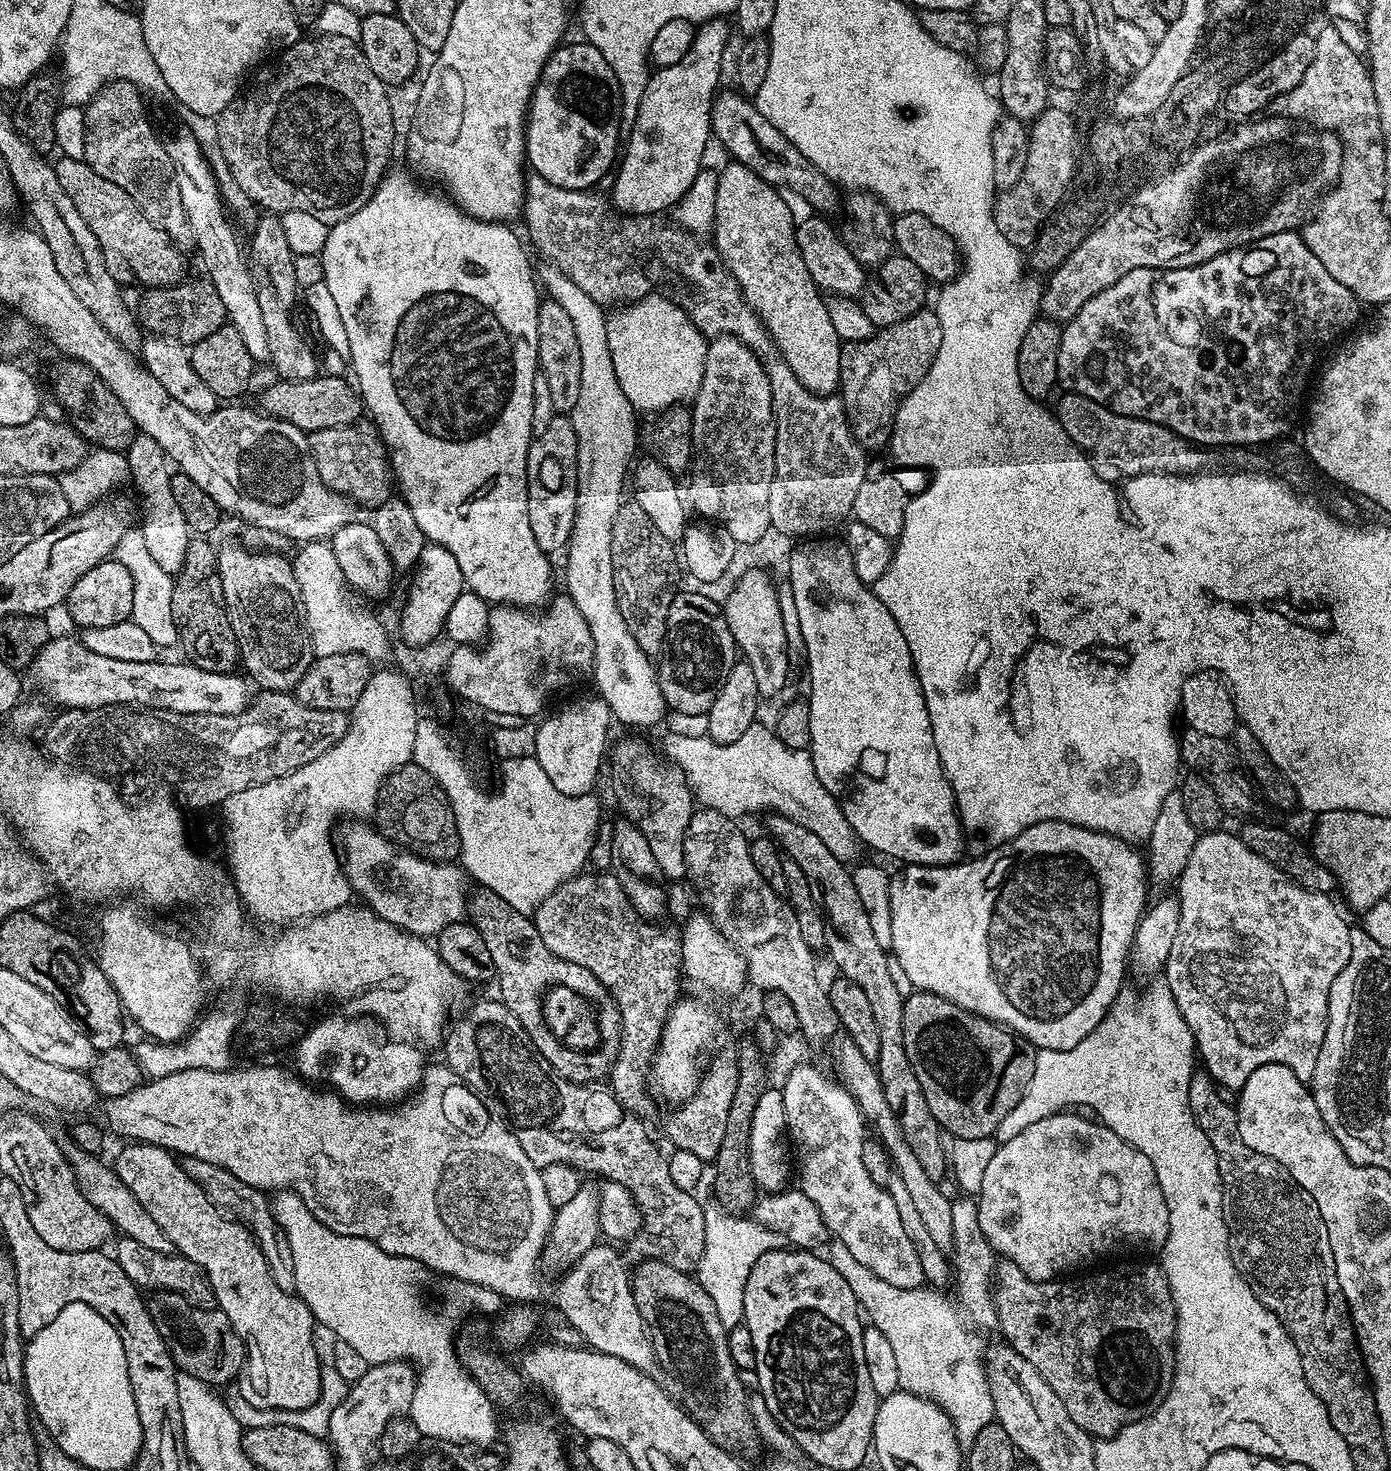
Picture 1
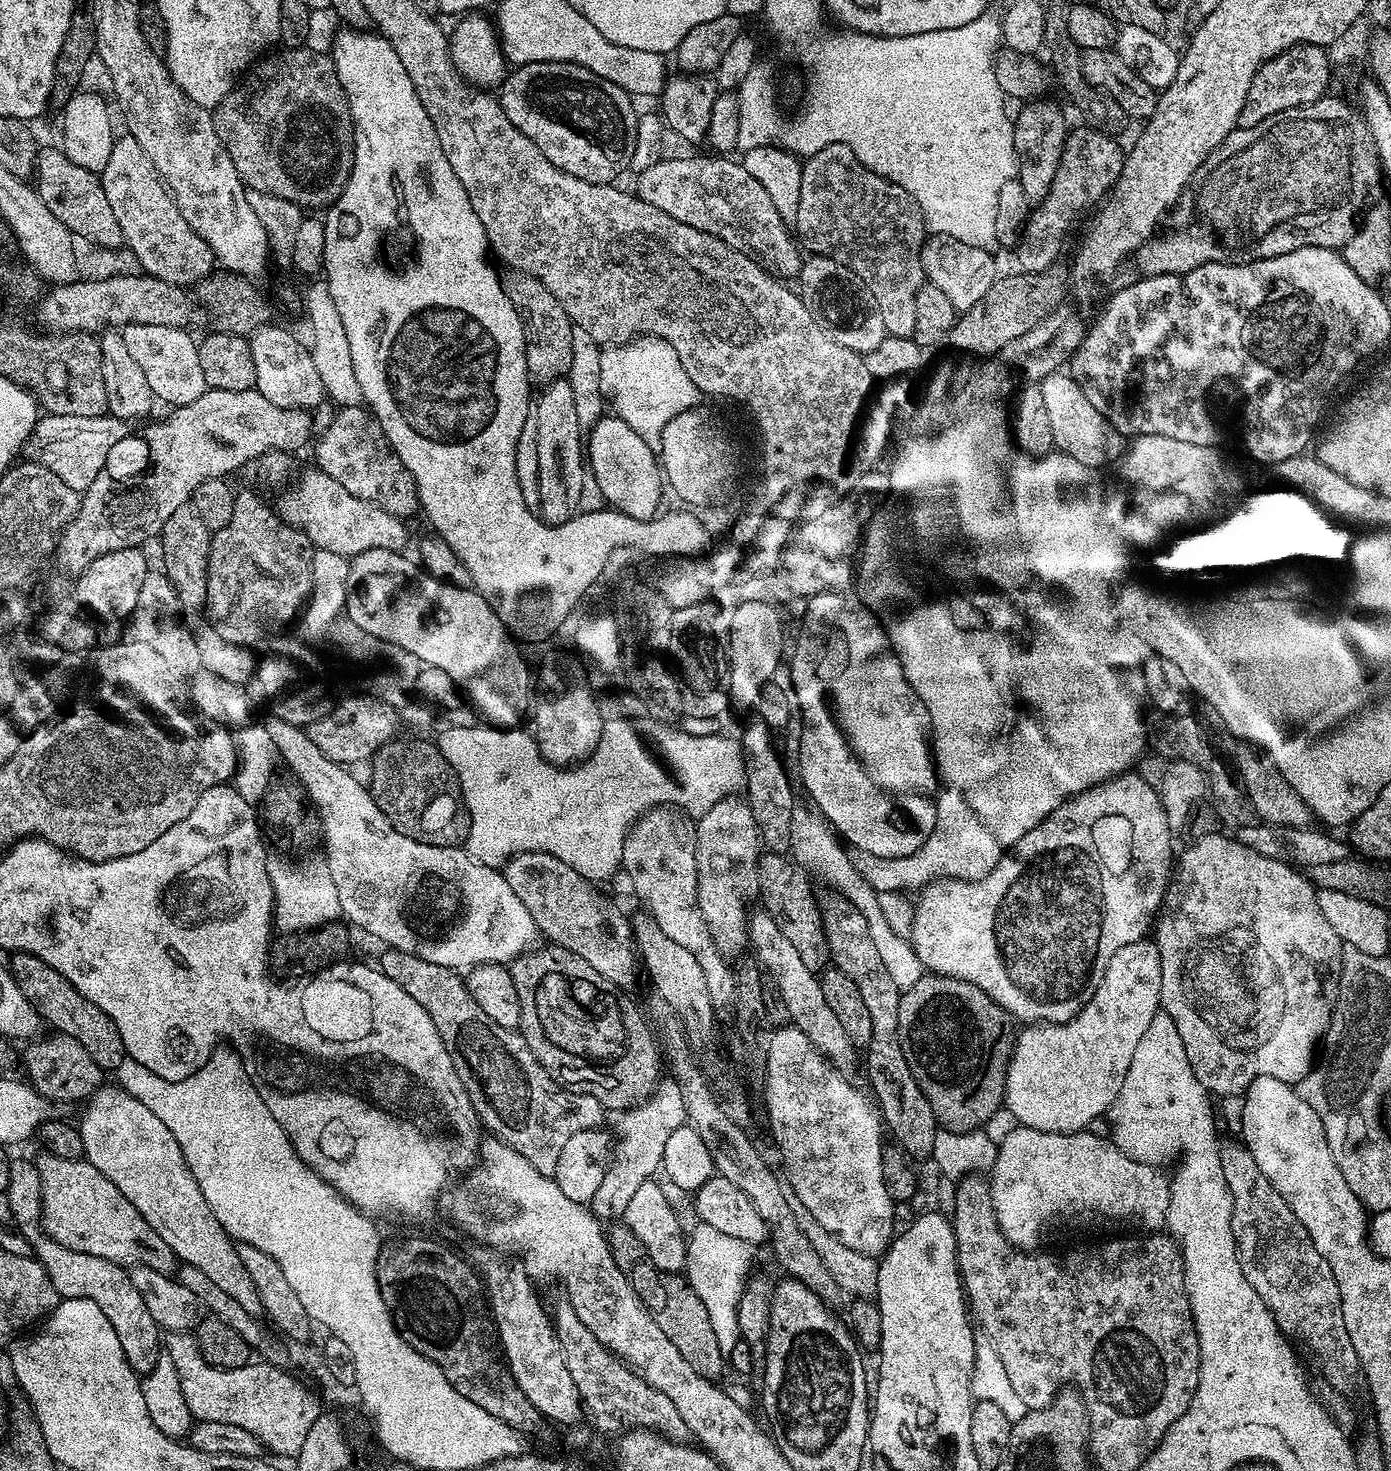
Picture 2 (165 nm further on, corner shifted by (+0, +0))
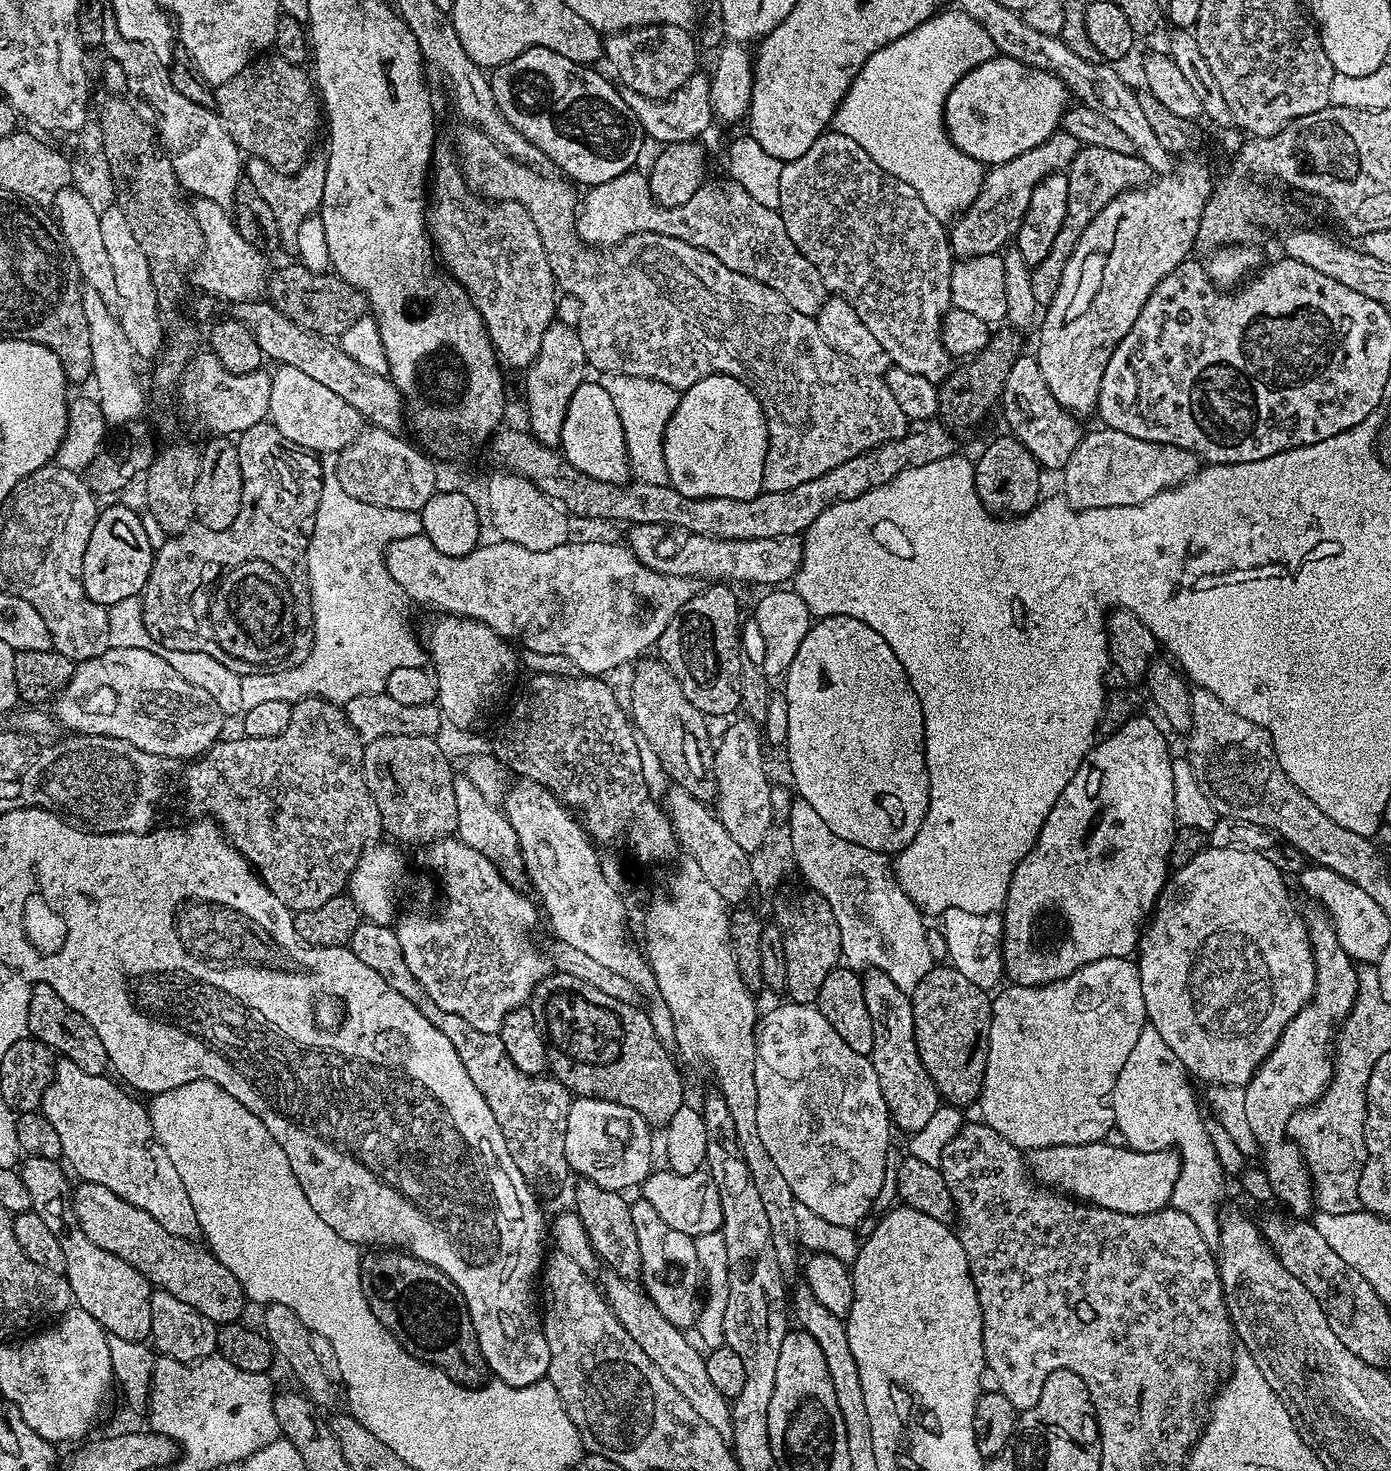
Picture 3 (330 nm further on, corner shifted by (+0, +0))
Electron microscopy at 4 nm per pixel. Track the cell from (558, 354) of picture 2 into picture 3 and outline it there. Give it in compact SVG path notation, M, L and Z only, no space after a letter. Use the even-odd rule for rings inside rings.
M440 146L432 153L430 200L430 211L426 219L438 252L440 248L439 259L443 267L450 273L451 279L463 286L476 305L497 357L505 365L508 363L512 368L526 370L536 361L536 355L542 346L542 334L546 334L546 330L556 320L558 297L558 285L552 277L538 226L534 226L530 214L517 200L493 202L485 200L479 192L473 192L460 172L460 165L451 147Z

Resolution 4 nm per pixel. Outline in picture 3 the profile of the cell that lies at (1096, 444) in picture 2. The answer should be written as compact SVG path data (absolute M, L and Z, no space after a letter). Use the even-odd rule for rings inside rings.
M1021 354L1010 366L1010 374L1004 383L1002 408L1004 404L1004 420L1009 424L1011 435L1021 440L1034 454L1034 458L1040 463L1041 469L1063 469L1080 444L1082 429L1073 413L1067 412L1050 392L1050 386L1046 384L1046 378L1042 376L1042 370L1038 366L1035 355Z

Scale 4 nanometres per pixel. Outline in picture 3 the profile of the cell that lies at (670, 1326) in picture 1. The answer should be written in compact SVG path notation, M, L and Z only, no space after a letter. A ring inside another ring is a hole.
M583 1178L577 1179L576 1193L572 1200L576 1216L582 1222L586 1234L592 1243L597 1257L609 1264L611 1271L623 1280L632 1282L640 1276L640 1251L638 1250L638 1234L634 1234L632 1225L632 1205L618 1192L611 1192L594 1182Z

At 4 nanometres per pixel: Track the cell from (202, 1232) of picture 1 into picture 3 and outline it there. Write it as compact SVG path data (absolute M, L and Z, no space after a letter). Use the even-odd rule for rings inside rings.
M57 1059L56 1072L50 1086L44 1091L40 1108L50 1126L54 1126L54 1131L58 1133L64 1151L63 1159L68 1160L67 1167L73 1173L76 1171L81 1181L106 1186L106 1190L114 1190L114 1194L130 1202L130 1206L146 1210L146 1214L150 1214L150 1218L154 1218L162 1230L170 1230L170 1234L175 1236L195 1237L200 1232L200 1223L194 1214L190 1194L186 1194L186 1186L182 1186L182 1178L178 1170L174 1170L170 1154L166 1154L166 1150L156 1141L152 1119L148 1117L145 1105L139 1104L135 1100L137 1097L125 1091L115 1079L108 1079L107 1075L86 1074L86 1070L78 1070L78 1066L69 1060Z

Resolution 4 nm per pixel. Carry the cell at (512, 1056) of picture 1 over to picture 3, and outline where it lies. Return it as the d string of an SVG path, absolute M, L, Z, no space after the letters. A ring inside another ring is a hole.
M361 922L352 935L351 950L354 958L366 962L370 970L374 970L402 998L406 998L450 1042L454 1042L454 1050L462 1058L466 1066L466 1074L470 1074L470 1082L478 1086L482 1098L486 1098L486 1106L490 1106L490 1114L494 1114L494 1122L502 1130L502 1138L506 1138L506 1150L510 1150L510 1158L514 1158L514 1166L522 1170L522 1178L532 1187L537 1197L552 1196L564 1188L570 1177L568 1159L564 1153L566 1138L566 1118L574 1096L559 1080L547 1075L527 1076L510 1062L510 1054L506 1054L506 1046L502 1046L499 1035L490 1032L479 1032L460 1018L458 1014L443 1012L429 996L424 995L424 987L414 979L406 966L406 958L402 954L402 946L398 946L395 931L386 924Z

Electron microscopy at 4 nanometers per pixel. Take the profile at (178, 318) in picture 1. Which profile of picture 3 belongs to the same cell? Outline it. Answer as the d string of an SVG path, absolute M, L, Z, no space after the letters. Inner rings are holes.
M292 262L277 276L269 275L266 280L266 296L290 322L314 332L321 338L340 338L366 312L366 297L363 292L352 288L346 281L328 272L311 272L298 262Z

